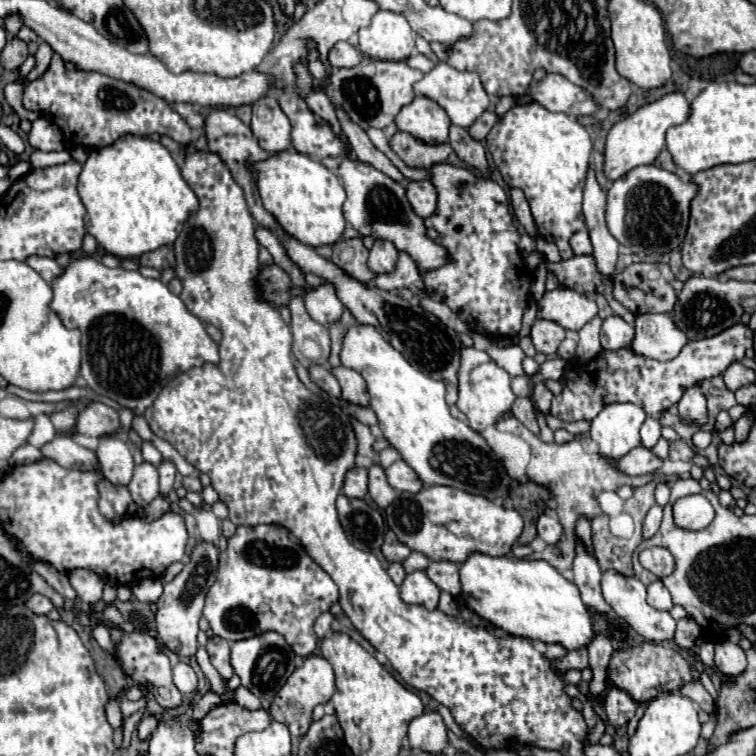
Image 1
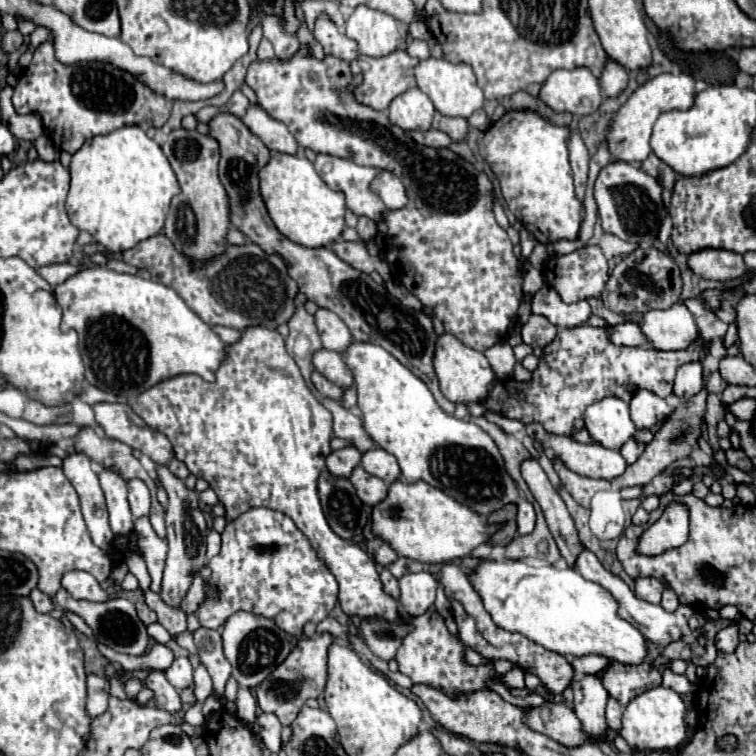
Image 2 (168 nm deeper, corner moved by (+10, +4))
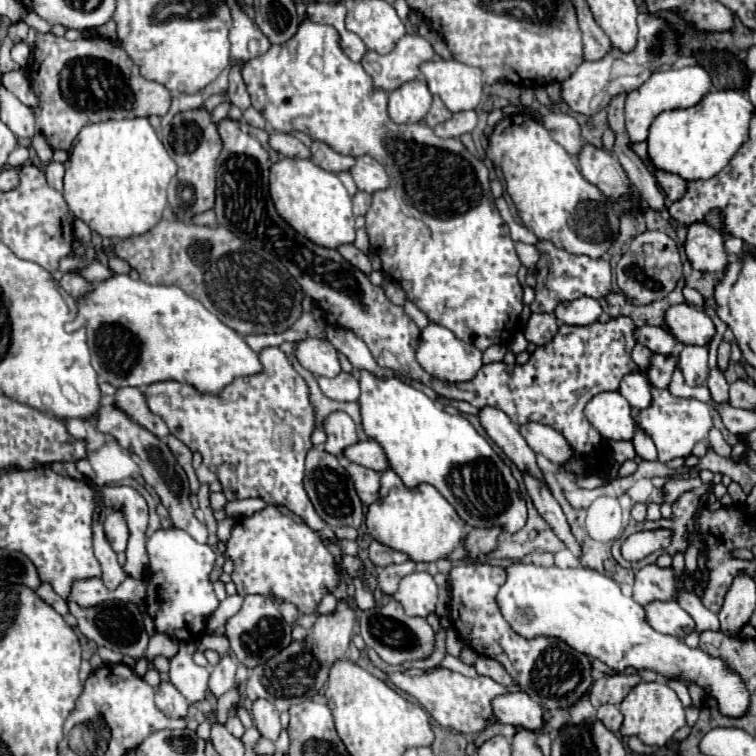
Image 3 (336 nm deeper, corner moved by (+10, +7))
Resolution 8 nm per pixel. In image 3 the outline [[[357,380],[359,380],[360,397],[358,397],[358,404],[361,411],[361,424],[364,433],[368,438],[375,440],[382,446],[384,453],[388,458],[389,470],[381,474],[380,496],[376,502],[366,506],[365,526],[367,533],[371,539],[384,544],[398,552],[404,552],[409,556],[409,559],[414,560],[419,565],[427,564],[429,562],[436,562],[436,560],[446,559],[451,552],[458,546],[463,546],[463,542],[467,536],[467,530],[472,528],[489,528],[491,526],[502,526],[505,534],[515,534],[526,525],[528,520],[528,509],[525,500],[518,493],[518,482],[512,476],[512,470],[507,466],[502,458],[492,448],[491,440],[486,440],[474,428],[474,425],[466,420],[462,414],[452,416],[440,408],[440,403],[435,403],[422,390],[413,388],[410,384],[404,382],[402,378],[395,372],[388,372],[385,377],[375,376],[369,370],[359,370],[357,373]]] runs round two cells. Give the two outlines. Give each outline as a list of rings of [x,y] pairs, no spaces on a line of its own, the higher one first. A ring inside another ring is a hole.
[[[359,370],[360,397],[358,404],[361,411],[361,424],[368,438],[382,446],[388,458],[389,469],[394,470],[408,488],[415,488],[422,483],[431,484],[452,504],[468,529],[502,526],[505,534],[515,534],[526,525],[528,509],[525,500],[518,493],[518,482],[512,476],[512,470],[492,448],[491,440],[486,440],[466,420],[462,414],[452,416],[440,408],[422,390],[413,388],[404,382],[395,372],[388,372],[385,377],[375,376],[369,370]]]
[[[394,470],[381,474],[380,496],[366,506],[365,526],[371,539],[398,552],[404,552],[419,565],[446,559],[458,546],[463,546],[467,524],[452,504],[431,484],[408,488]]]

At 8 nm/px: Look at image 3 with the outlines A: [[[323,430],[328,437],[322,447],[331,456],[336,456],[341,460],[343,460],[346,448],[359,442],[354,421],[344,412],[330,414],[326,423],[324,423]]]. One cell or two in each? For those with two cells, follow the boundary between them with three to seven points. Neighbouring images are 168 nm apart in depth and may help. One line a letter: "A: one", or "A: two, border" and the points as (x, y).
A: one

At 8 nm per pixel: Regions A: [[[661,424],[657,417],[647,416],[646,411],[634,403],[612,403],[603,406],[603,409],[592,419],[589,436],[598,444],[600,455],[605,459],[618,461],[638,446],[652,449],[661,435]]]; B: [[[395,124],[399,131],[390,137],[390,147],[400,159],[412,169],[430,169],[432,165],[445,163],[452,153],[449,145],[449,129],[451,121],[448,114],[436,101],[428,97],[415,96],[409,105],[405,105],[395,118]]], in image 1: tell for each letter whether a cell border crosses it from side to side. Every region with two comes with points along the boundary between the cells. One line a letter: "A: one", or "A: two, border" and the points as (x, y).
A: two, border (647, 416), (638, 432), (641, 445)
B: two, border (399, 130), (409, 132), (427, 144), (447, 142)

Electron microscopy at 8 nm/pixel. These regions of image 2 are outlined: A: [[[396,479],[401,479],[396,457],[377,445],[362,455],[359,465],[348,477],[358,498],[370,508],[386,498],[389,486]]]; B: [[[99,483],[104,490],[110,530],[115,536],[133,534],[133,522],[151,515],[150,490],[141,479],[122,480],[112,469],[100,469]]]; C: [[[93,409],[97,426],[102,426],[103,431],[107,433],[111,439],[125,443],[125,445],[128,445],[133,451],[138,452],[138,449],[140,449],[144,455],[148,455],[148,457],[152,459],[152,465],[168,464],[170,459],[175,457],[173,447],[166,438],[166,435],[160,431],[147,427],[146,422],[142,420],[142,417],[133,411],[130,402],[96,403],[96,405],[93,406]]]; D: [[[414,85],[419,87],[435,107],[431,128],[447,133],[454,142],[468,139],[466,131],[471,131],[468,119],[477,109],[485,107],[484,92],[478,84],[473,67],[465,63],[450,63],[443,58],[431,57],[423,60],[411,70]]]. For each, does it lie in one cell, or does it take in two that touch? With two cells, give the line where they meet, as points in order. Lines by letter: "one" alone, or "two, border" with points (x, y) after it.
A: two, border (359, 465), (380, 478), (388, 486)
B: two, border (127, 482), (126, 497), (129, 511), (134, 519)
C: one
D: two, border (435, 112), (438, 111), (447, 116), (461, 116), (467, 120)

